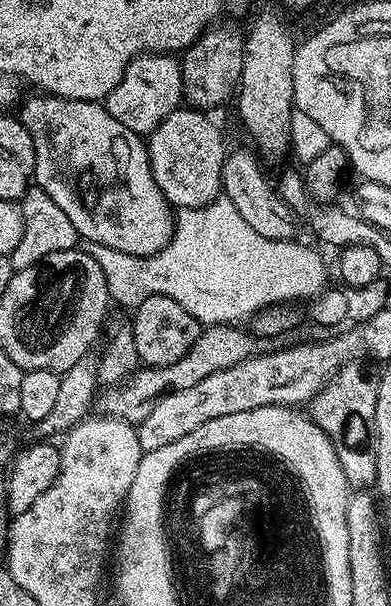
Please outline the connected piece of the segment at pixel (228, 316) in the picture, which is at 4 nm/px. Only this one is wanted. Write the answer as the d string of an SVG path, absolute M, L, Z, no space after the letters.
M220 198L200 208L178 209L170 242L152 256L130 256L92 240L83 240L81 248L101 266L112 301L127 308L123 310L135 309L146 296L164 296L185 306L200 325L239 326L272 306L310 301L328 287L322 254L299 243L298 239L261 238L237 214L233 202Z

